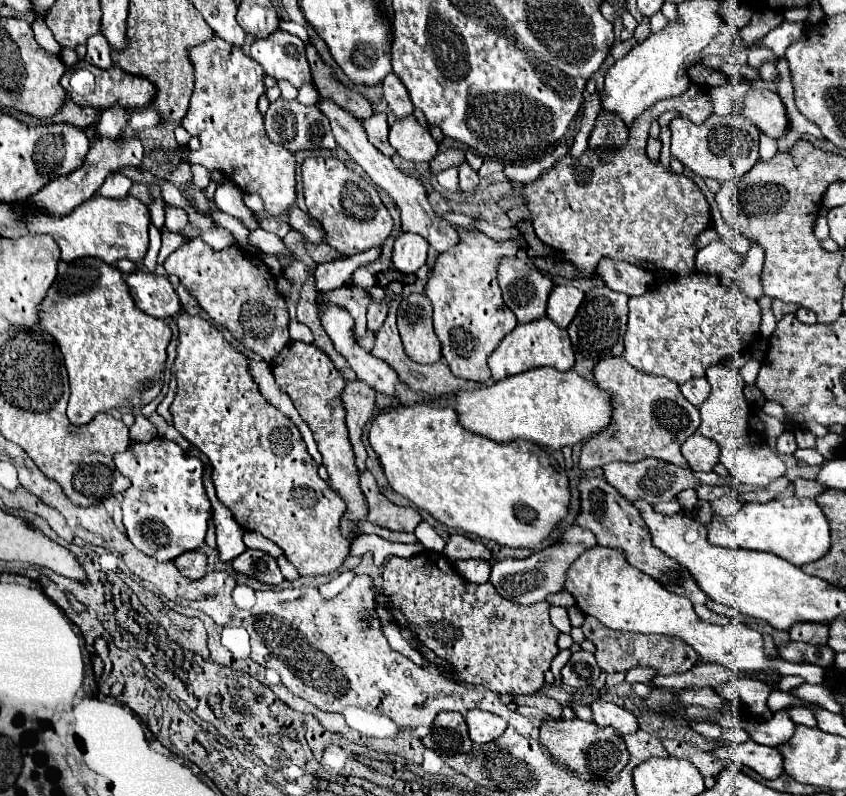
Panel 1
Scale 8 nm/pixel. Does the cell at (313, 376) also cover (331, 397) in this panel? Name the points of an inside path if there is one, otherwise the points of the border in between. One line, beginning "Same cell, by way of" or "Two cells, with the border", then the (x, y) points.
Same cell, by way of (318, 390)

